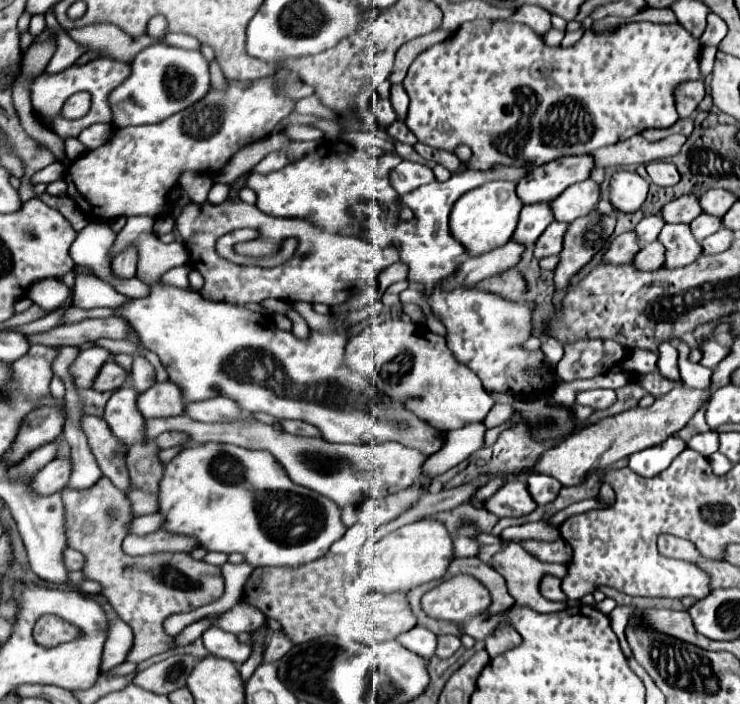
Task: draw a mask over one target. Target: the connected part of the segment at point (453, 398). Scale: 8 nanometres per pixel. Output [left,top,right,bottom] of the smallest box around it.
[345,320,495,432]

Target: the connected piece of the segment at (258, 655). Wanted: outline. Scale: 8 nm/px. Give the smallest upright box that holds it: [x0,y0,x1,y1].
[239,644,263,682]

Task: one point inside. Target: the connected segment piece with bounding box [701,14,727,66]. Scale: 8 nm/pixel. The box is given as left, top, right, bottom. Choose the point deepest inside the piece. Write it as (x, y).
(716, 28)

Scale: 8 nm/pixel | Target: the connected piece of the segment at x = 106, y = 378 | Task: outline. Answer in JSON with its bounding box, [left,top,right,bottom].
[93,360,129,392]

